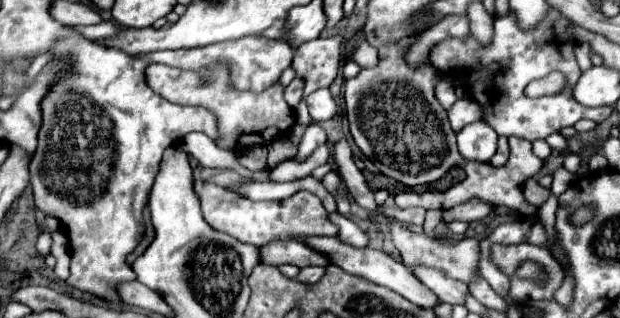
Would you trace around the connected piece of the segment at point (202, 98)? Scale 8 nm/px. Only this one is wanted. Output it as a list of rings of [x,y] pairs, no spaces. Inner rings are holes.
[[[151,64],[145,72],[145,80],[151,90],[155,90],[159,96],[163,96],[169,102],[205,106],[211,112],[215,112],[219,120],[219,134],[221,134],[221,140],[217,144],[225,150],[269,144],[273,138],[283,136],[295,124],[293,110],[283,100],[283,88],[279,84],[273,84],[261,94],[237,92],[229,86],[227,74],[229,72],[225,64],[215,64],[199,72],[183,72],[179,68]]]

